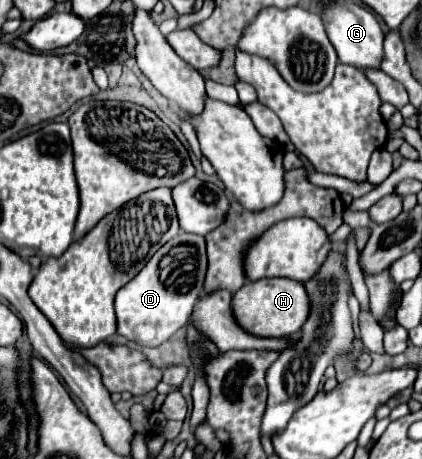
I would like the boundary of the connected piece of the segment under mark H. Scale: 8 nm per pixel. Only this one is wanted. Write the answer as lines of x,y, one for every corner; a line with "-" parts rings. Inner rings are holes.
262,278
258,282
246,282
232,296
234,320
242,324
242,330
260,338
284,338
298,332
308,318
308,296
302,282
290,278

